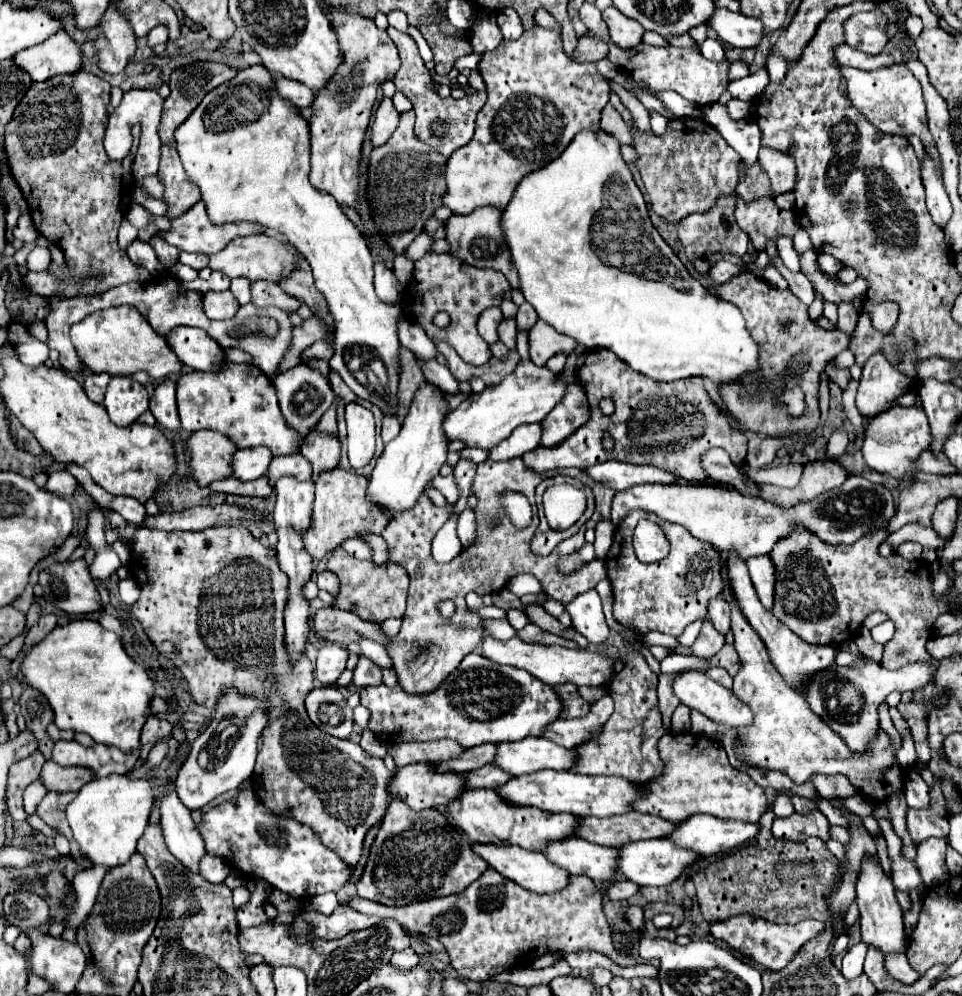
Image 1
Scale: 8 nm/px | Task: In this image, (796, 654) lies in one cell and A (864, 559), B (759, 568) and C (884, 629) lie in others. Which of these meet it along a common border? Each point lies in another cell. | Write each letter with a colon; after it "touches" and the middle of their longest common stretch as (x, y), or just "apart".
A: touches (799, 636)
B: touches (754, 587)
C: apart

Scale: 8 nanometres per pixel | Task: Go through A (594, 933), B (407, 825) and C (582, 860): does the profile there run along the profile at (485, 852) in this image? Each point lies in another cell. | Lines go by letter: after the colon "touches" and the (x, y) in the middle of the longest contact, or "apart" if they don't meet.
A: touches (525, 887)
B: touches (478, 855)
C: touches (554, 864)

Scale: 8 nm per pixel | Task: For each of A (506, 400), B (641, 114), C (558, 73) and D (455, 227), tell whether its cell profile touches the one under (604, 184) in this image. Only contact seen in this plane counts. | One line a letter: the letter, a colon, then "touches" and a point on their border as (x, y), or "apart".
A: touches (583, 345)
B: apart
C: touches (548, 163)
D: touches (507, 250)

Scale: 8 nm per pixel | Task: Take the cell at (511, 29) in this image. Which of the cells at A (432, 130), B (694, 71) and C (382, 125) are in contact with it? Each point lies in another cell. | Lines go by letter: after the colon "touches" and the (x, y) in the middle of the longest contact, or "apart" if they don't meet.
A: apart
B: apart
C: apart

